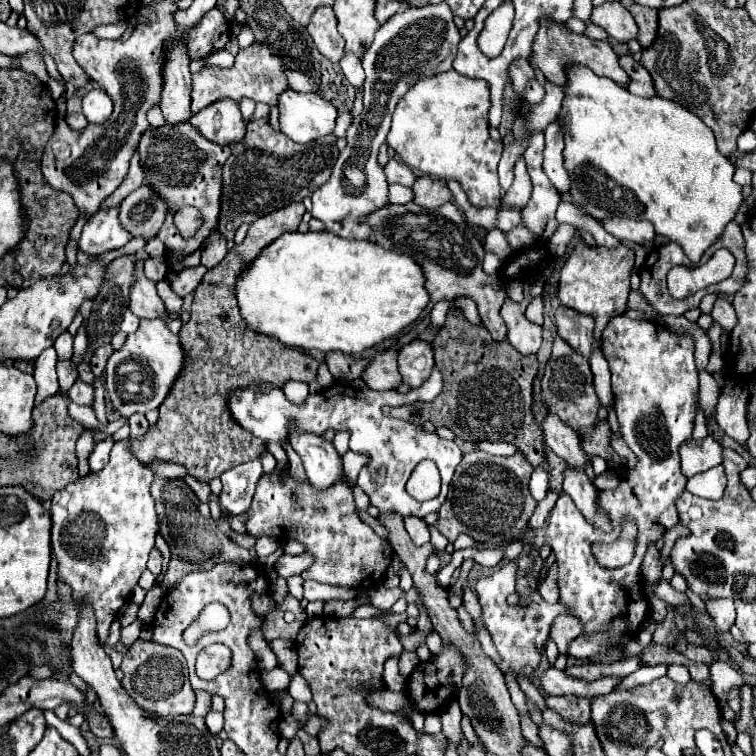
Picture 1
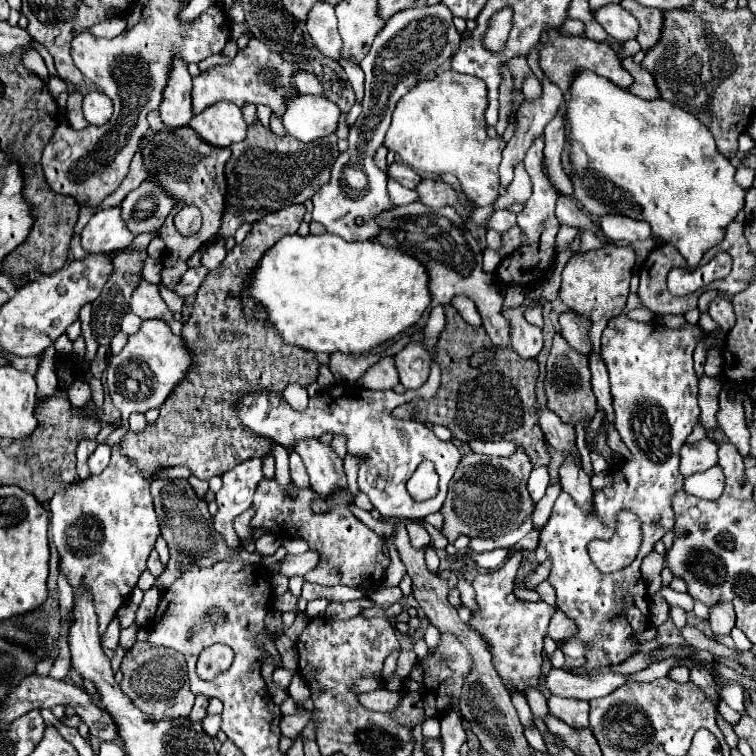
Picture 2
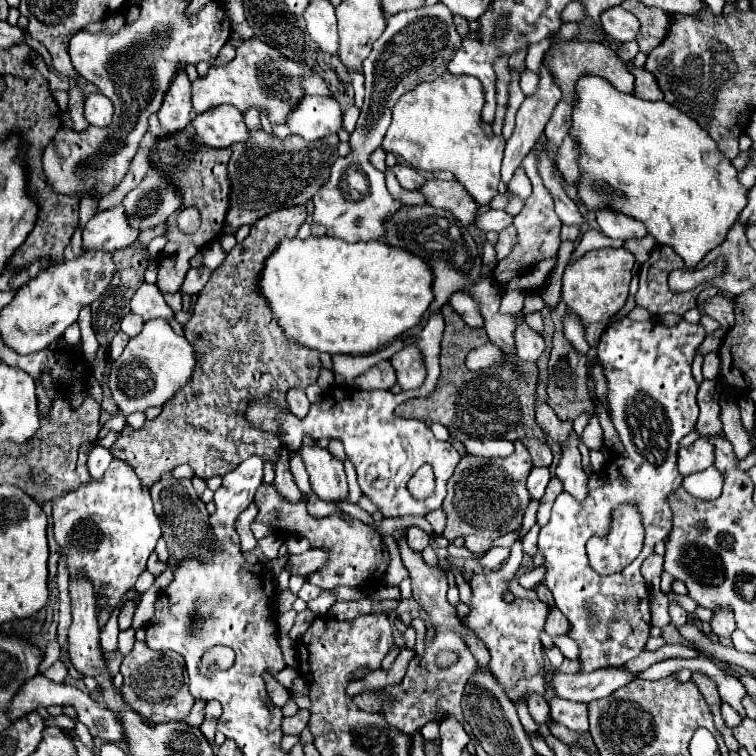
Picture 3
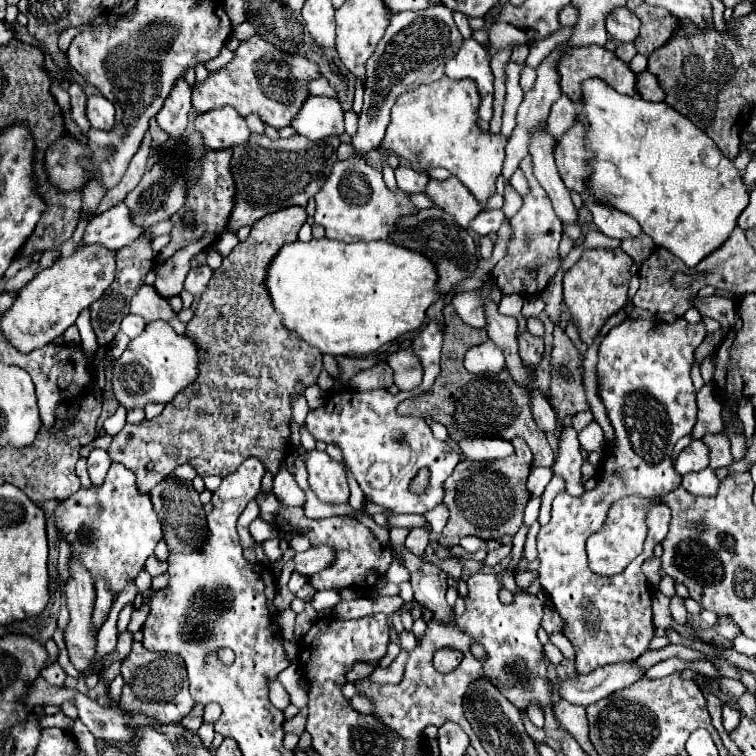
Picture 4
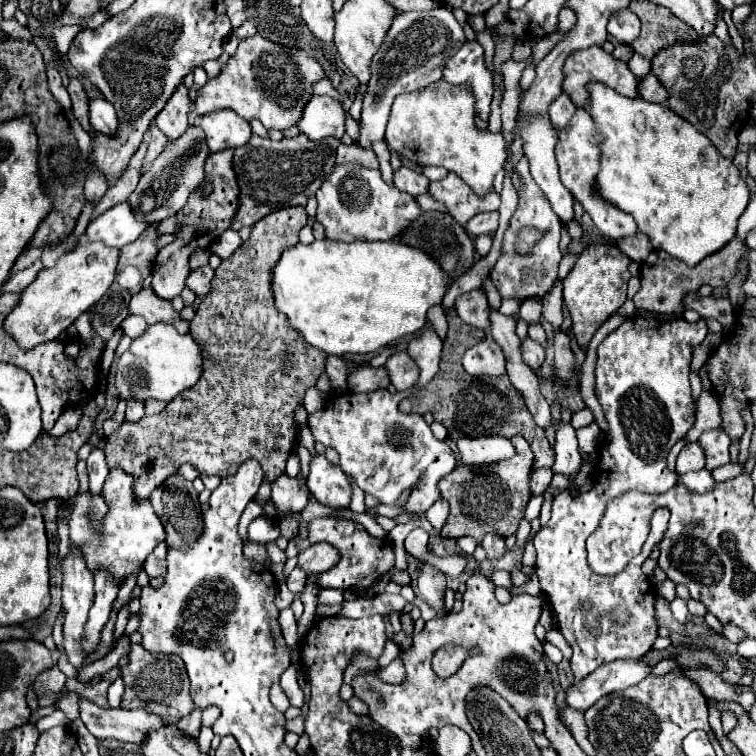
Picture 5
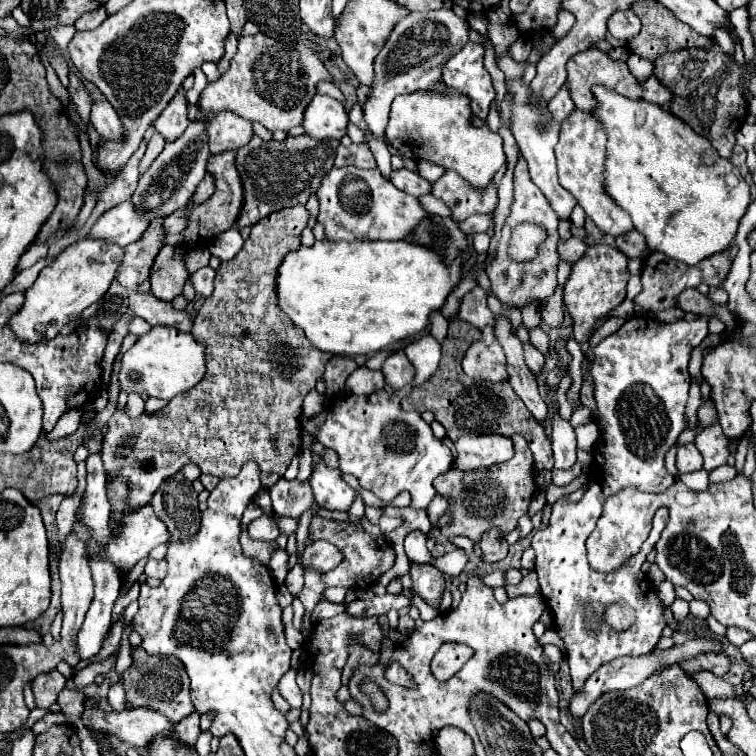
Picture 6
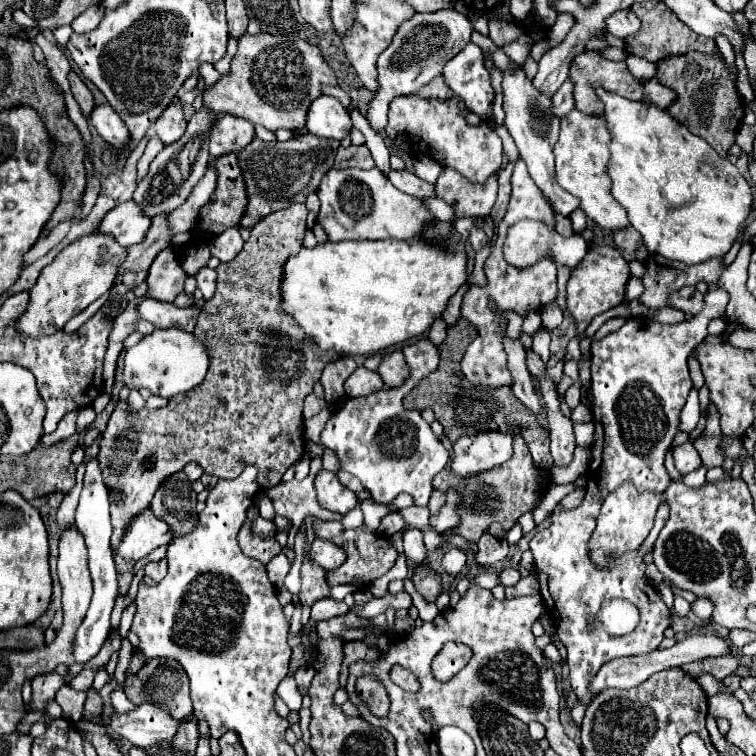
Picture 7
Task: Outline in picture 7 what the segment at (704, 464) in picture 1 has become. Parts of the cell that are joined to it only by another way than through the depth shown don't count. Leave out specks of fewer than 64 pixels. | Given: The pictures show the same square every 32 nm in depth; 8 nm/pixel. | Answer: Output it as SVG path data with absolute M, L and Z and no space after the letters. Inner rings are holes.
M686 442L686 444L674 448L674 464L676 464L680 474L688 474L688 472L698 470L702 466L700 454L696 452L692 442Z

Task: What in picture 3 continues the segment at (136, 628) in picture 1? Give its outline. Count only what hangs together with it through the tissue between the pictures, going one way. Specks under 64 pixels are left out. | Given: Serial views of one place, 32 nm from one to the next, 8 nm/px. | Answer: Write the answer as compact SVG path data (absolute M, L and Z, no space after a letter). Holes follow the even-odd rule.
M128 628L128 630L122 630L120 632L120 638L118 638L118 650L122 654L128 654L132 650L132 644L136 642L134 638L134 628Z

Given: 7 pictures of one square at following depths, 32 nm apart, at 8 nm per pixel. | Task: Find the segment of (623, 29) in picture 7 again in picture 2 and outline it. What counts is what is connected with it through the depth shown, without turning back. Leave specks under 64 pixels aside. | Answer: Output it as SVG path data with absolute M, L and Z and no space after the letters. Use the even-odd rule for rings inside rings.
M606 4L594 12L594 20L620 44L636 38L638 22L620 4Z

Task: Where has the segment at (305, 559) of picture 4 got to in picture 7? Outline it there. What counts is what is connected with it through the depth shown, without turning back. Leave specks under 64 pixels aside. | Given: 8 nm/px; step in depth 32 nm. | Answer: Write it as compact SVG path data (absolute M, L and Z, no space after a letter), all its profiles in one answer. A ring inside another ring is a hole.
M316 538L312 542L308 554L310 554L312 562L324 570L334 570L336 566L340 566L344 562L344 550L336 548L336 544L332 544L328 540L320 540L320 538Z

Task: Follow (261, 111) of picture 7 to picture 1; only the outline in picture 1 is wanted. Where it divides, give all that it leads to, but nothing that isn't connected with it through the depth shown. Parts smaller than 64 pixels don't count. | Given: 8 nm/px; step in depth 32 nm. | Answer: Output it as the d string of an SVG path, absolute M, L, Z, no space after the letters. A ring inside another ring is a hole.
M252 44L246 50L240 50L236 56L236 64L228 70L216 68L216 66L204 66L198 74L192 74L194 90L192 90L192 114L206 108L210 102L216 102L220 98L232 98L240 102L242 98L252 98L254 102L264 102L276 106L276 100L280 92L288 86L284 76L284 64L278 56L274 56L266 46Z

